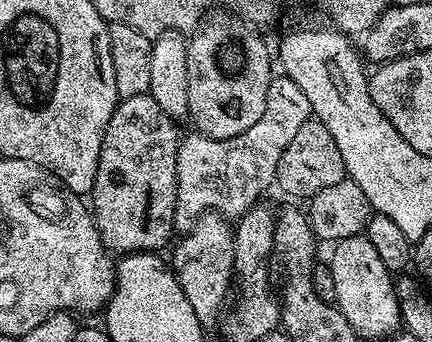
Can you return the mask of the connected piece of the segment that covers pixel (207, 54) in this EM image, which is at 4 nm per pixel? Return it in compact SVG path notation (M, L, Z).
M225 16L226 18L207 17L197 30L189 35L186 51L188 52L188 76L192 81L188 84L188 112L190 113L189 121L194 122L193 129L197 133L215 138L216 140L228 140L232 136L240 136L244 132L248 132L248 128L252 128L252 124L256 124L256 120L260 120L260 116L264 116L264 108L268 104L268 96L270 95L270 83L272 81L272 73L270 74L270 58L272 62L272 50L266 47L266 42L261 38L259 31L251 26L248 22L243 22L237 16Z

